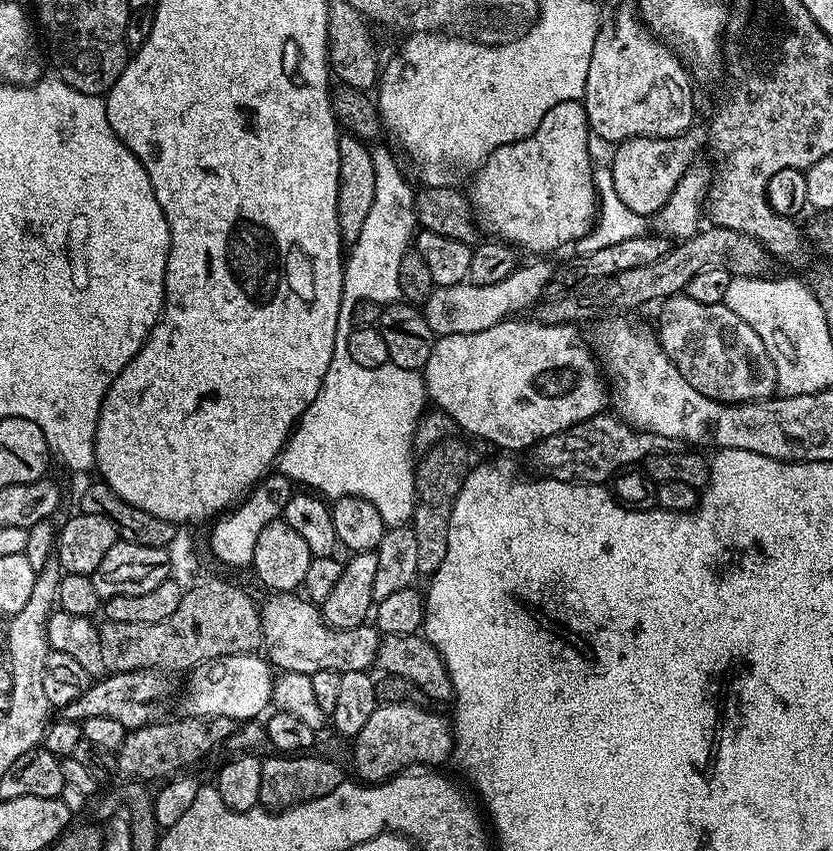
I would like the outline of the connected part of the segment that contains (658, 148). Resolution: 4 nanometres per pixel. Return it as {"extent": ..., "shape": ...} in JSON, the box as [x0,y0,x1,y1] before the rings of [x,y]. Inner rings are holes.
{"extent":[611,134,692,218],"shape":[[[684,134],[675,138],[635,136],[615,145],[613,152],[616,153],[612,156],[611,191],[615,192],[617,198],[631,211],[645,218],[655,217],[690,166],[688,158],[692,154],[692,144],[688,138]]]}

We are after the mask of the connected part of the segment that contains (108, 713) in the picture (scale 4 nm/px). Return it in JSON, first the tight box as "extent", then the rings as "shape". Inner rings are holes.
{"extent":[62,670,172,730],"shape":[[[135,670],[133,672],[114,672],[89,683],[88,689],[70,702],[62,710],[63,719],[68,721],[83,722],[86,718],[114,718],[114,722],[122,722],[125,730],[141,728],[144,724],[151,724],[157,719],[156,716],[168,704],[168,699],[172,696],[172,684],[163,676],[160,670]]]}

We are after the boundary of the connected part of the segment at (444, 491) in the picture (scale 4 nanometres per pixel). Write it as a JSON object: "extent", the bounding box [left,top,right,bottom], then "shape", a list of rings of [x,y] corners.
{"extent":[410,440,469,573],"shape":[[[440,440],[432,444],[424,452],[424,457],[417,459],[414,464],[416,470],[416,510],[412,515],[410,527],[418,538],[418,566],[420,572],[431,573],[442,562],[444,551],[448,548],[448,522],[454,502],[464,485],[464,478],[469,471],[468,448],[460,440]]]}

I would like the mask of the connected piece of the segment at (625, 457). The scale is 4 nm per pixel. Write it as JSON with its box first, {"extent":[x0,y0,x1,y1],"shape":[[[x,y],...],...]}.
{"extent":[534,414,670,484],"shape":[[[601,414],[570,426],[535,445],[534,453],[545,468],[545,473],[558,480],[570,480],[581,484],[604,484],[618,472],[629,466],[639,465],[647,456],[667,452],[670,442],[664,436],[633,427],[623,418]]]}

